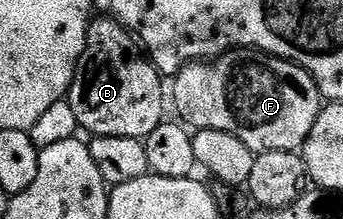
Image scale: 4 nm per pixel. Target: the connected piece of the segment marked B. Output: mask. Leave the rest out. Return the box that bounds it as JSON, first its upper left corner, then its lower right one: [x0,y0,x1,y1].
[66,19,166,139]

